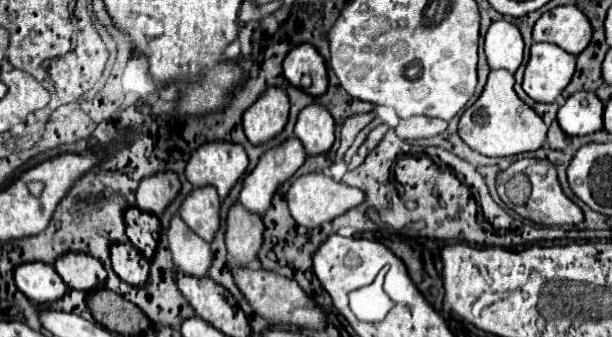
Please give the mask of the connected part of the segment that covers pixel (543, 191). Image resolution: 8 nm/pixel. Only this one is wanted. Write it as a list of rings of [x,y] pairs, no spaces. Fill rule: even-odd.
[[[517,159],[509,169],[501,171],[497,175],[497,189],[499,189],[499,195],[505,203],[509,203],[521,217],[533,221],[533,223],[539,223],[539,225],[577,225],[583,221],[583,211],[579,209],[579,205],[575,205],[561,189],[559,185],[559,179],[557,179],[557,171],[555,171],[555,165],[545,161],[545,159]],[[517,173],[523,173],[529,177],[531,181],[531,197],[529,201],[523,205],[523,207],[517,207],[511,203],[511,199],[507,199],[507,193],[503,195],[503,177],[515,177]]]

